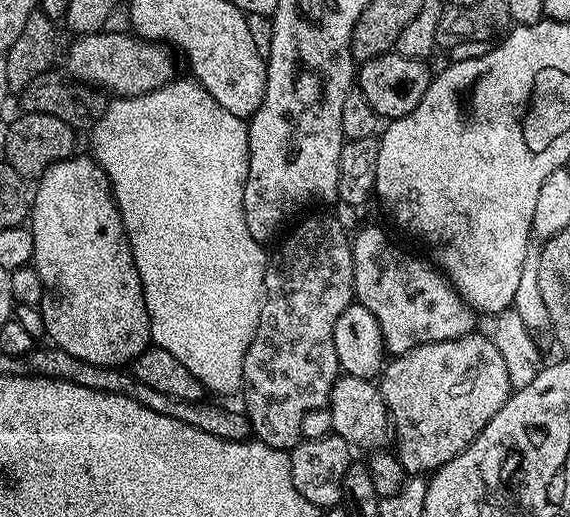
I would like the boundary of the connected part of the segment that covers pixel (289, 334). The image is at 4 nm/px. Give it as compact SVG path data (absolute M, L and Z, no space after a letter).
M304 216L299 226L288 235L283 241L283 246L279 249L279 254L272 256L267 263L267 274L265 275L265 287L263 288L263 306L261 315L257 323L257 331L253 335L253 343L249 343L249 351L245 351L245 363L243 364L243 387L241 398L243 397L242 408L245 410L247 418L251 421L251 432L258 440L266 443L274 449L290 451L304 440L301 431L301 423L309 411L317 411L324 408L330 402L331 392L336 381L341 376L339 360L337 359L337 347L333 347L333 327L337 323L337 315L345 311L355 301L355 288L353 287L353 251L351 250L351 237L343 230L343 225L335 217L307 217Z

